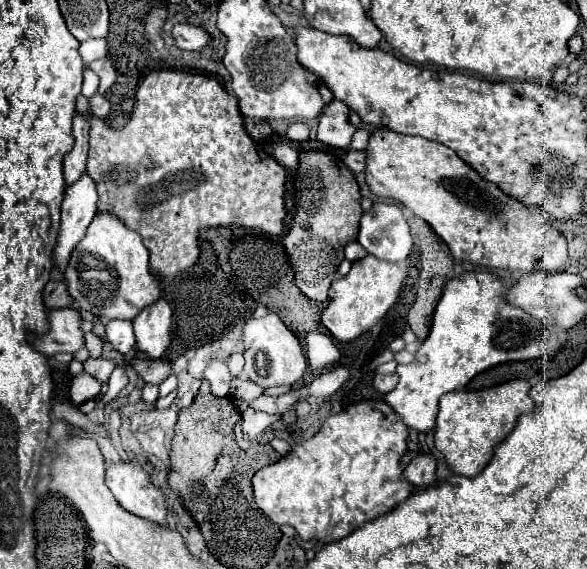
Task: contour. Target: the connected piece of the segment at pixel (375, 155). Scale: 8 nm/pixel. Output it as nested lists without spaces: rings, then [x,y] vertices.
[[[377,129],[371,133],[367,145],[367,185],[379,197],[389,197],[403,203],[417,217],[425,219],[433,231],[447,243],[455,259],[509,271],[561,271],[567,261],[567,241],[551,225],[545,211],[531,209],[519,199],[505,195],[495,183],[485,181],[475,169],[471,169],[457,153],[443,143],[427,141],[423,137],[407,137],[401,133],[391,133],[387,129]]]

